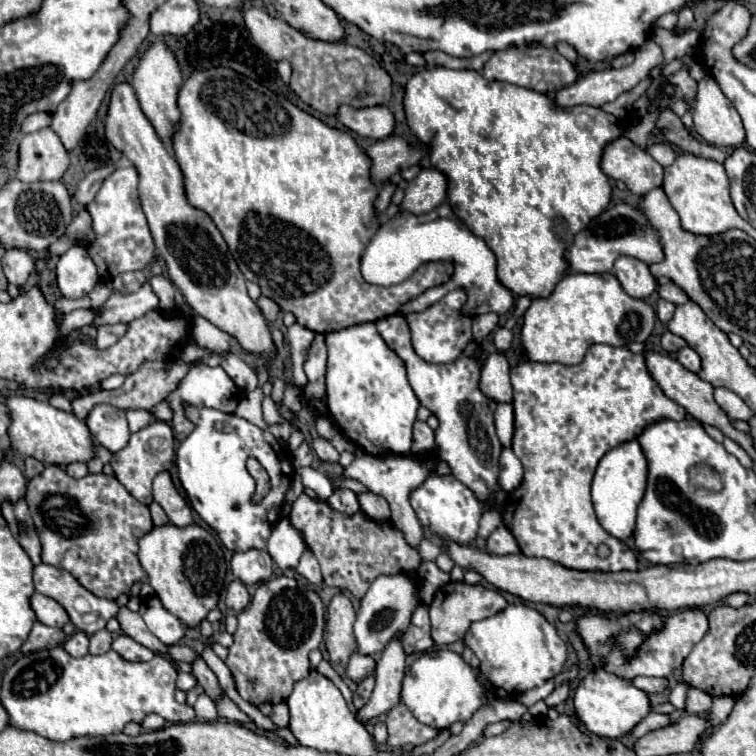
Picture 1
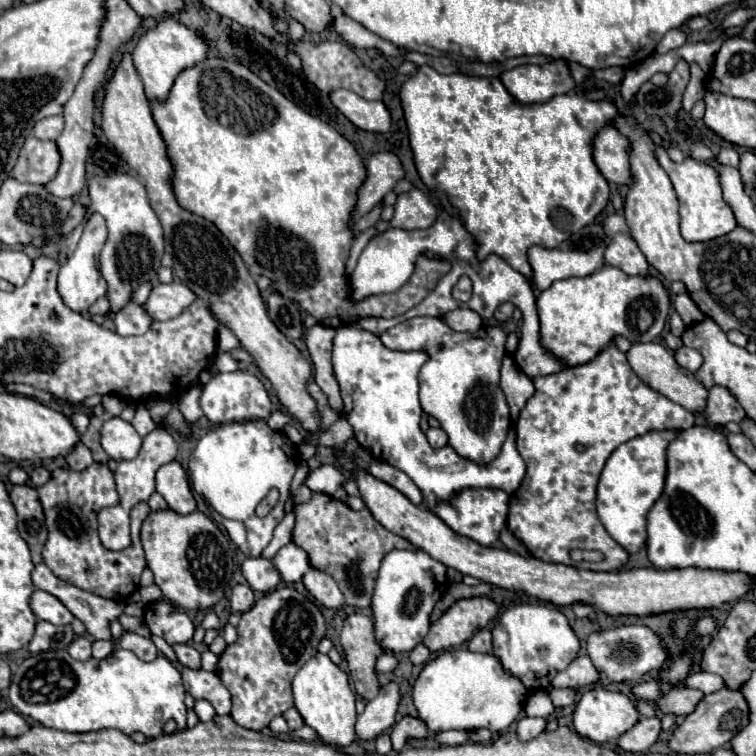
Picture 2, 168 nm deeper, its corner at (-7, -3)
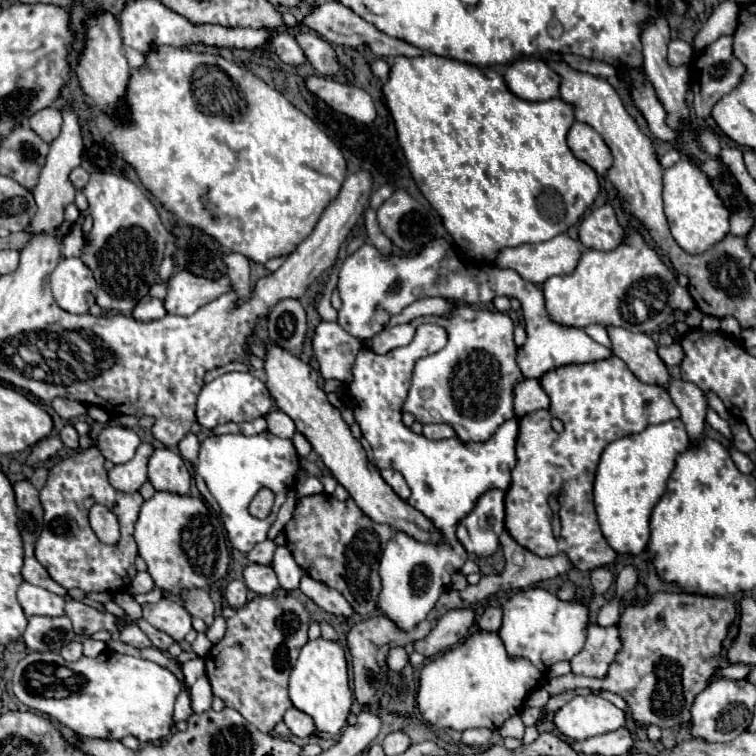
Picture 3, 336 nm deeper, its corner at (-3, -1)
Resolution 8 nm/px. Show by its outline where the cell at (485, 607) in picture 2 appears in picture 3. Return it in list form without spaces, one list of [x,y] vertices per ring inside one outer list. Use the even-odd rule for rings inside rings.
[[[472,609],[448,611],[444,617],[440,617],[440,621],[436,623],[436,627],[428,637],[414,643],[414,649],[424,657],[434,657],[444,649],[450,649],[452,645],[462,641],[468,635],[472,623],[474,623]]]

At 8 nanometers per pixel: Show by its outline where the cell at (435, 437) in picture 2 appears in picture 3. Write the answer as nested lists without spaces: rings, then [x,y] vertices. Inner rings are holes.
[[[432,423],[432,425],[424,425],[424,437],[428,437],[428,439],[438,441],[438,439],[454,437],[454,435],[456,435],[456,433],[454,433],[454,429],[452,429],[450,425],[446,425],[446,423]]]

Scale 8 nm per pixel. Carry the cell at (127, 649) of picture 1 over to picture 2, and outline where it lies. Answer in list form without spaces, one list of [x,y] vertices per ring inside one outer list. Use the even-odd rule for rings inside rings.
[[[124,633],[122,637],[120,637],[120,647],[122,649],[128,649],[128,651],[132,651],[138,659],[142,659],[142,661],[152,661],[152,659],[156,659],[158,657],[158,649],[156,649],[156,645],[150,641],[150,639],[146,639],[146,637],[140,637],[140,635],[136,635],[136,633]]]

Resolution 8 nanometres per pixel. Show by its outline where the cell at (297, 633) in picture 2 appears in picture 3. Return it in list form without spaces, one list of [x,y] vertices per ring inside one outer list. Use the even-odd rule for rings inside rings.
[[[280,593],[270,597],[254,597],[244,607],[240,607],[234,617],[226,619],[226,623],[228,629],[224,639],[210,649],[206,659],[206,675],[208,679],[212,677],[210,679],[212,695],[220,697],[226,703],[226,707],[236,709],[246,721],[256,725],[262,733],[272,733],[276,723],[282,721],[284,711],[292,707],[292,701],[288,697],[288,677],[296,665],[300,649],[308,641],[306,631],[308,631],[310,615],[302,607],[302,603],[296,601],[292,595]]]

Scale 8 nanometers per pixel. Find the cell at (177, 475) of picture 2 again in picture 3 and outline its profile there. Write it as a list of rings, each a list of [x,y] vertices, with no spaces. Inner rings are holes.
[[[162,447],[154,449],[152,457],[148,459],[148,481],[158,491],[186,495],[190,491],[192,477],[186,469],[184,459],[168,447]]]

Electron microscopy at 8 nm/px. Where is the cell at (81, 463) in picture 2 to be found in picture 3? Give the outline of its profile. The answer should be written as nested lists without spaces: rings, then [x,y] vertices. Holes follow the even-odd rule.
[[[70,423],[60,431],[60,439],[62,439],[64,445],[68,445],[70,449],[78,449],[78,433],[76,433],[76,429],[74,429]]]

